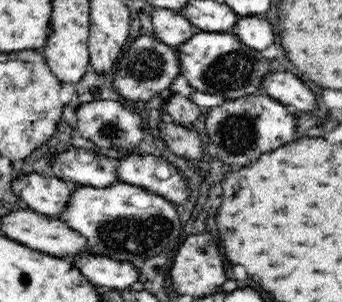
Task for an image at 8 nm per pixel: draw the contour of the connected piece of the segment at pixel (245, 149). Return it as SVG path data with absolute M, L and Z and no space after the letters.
M265 93L241 99L224 100L207 113L206 129L221 164L251 165L261 153L275 151L295 139L297 116L288 106Z

